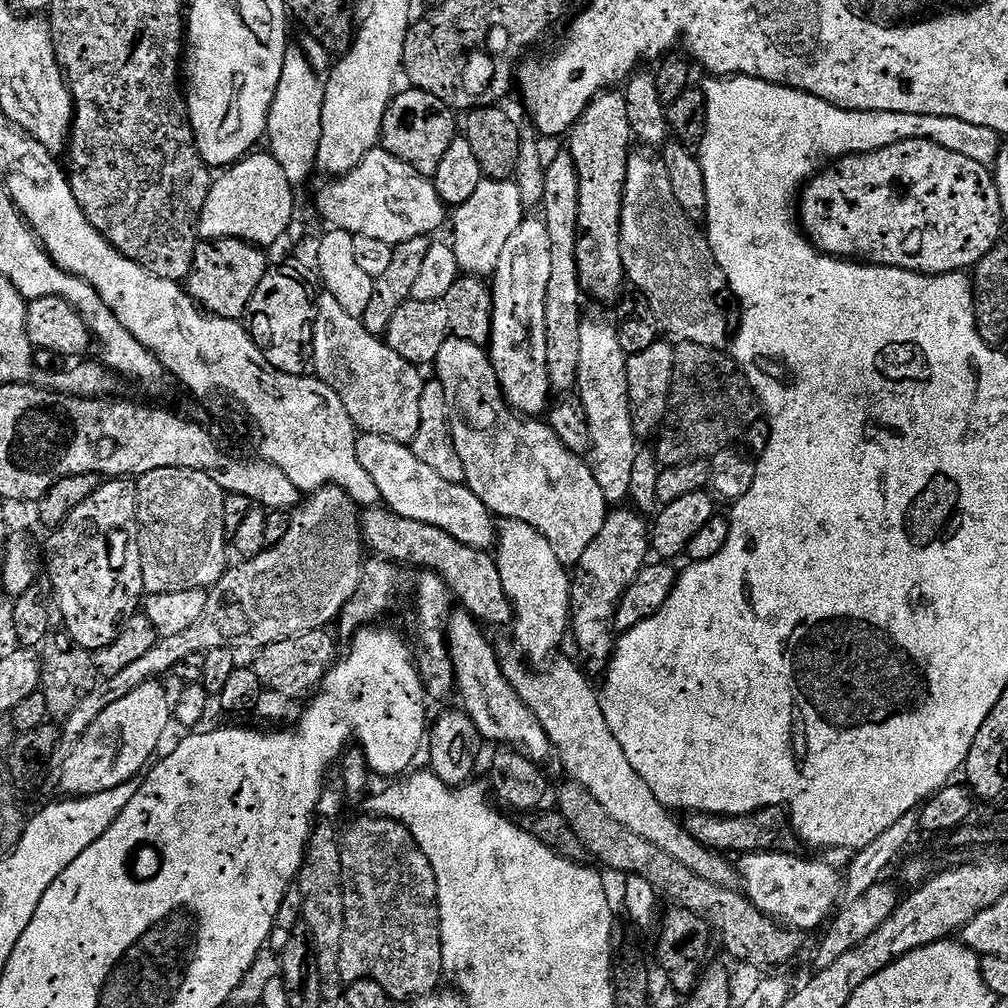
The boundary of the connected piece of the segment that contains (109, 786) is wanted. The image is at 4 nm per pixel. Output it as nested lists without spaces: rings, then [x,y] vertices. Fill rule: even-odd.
[[[153,682],[138,686],[138,690],[126,694],[126,698],[118,698],[114,706],[106,706],[106,710],[98,714],[98,722],[94,722],[94,726],[90,726],[90,730],[80,736],[74,750],[63,757],[60,788],[65,797],[89,796],[102,790],[114,790],[114,786],[136,780],[153,763],[152,755],[168,723],[171,725],[174,720],[170,696],[168,700],[162,685]]]

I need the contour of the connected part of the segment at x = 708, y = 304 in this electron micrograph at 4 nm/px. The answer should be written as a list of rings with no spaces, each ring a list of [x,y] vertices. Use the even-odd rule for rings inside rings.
[[[633,151],[628,158],[620,215],[620,249],[627,283],[646,298],[659,327],[677,336],[677,341],[727,349],[730,328],[728,332],[728,320],[720,309],[720,295],[726,292],[722,266],[718,266],[701,225],[678,206],[664,161],[655,151],[640,151],[644,152]]]

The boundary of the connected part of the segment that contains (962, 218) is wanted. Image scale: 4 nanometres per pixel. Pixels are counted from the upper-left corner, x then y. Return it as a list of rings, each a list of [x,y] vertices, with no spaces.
[[[899,140],[897,144],[886,144],[873,152],[856,152],[852,156],[844,156],[835,161],[834,166],[825,168],[823,172],[817,172],[807,184],[803,185],[798,197],[798,223],[813,246],[819,248],[826,256],[878,264],[882,268],[901,268],[907,272],[920,272],[923,276],[945,276],[947,272],[975,269],[980,260],[984,259],[986,254],[990,254],[990,250],[1002,240],[1000,231],[1006,224],[1006,218],[1002,214],[996,177],[990,171],[988,164],[979,164],[974,162],[974,158],[954,154],[954,150],[946,150],[929,140]]]

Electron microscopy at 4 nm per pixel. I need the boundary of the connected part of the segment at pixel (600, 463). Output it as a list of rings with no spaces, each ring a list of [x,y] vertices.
[[[585,318],[582,322],[582,342],[578,353],[578,378],[575,386],[588,423],[588,438],[590,449],[592,448],[590,467],[598,486],[602,486],[602,494],[612,506],[623,505],[629,499],[630,477],[638,451],[638,437],[632,425],[628,402],[628,356],[619,345],[616,331],[612,324],[610,326],[604,320]]]

